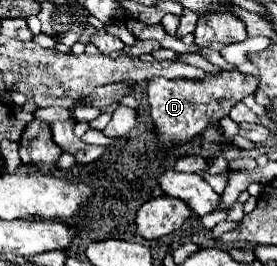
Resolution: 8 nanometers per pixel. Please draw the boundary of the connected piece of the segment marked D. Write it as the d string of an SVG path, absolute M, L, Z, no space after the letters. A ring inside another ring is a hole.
M221 69L219 73L207 73L203 79L165 79L153 77L147 87L151 117L159 131L159 143L181 143L189 141L211 123L217 123L221 117L229 115L243 97L251 93L251 75L239 71Z

